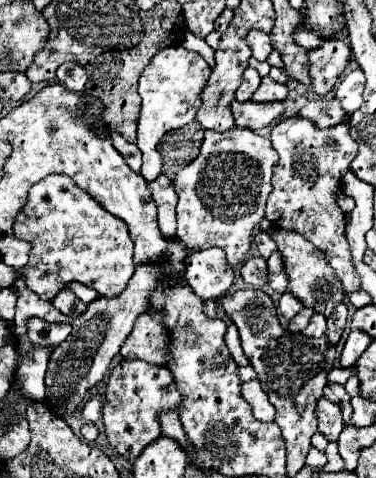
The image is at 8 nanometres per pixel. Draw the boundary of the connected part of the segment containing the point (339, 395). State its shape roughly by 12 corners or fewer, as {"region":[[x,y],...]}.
{"region":[[329,384],[323,396],[341,408],[349,425],[353,408],[343,386]]}

